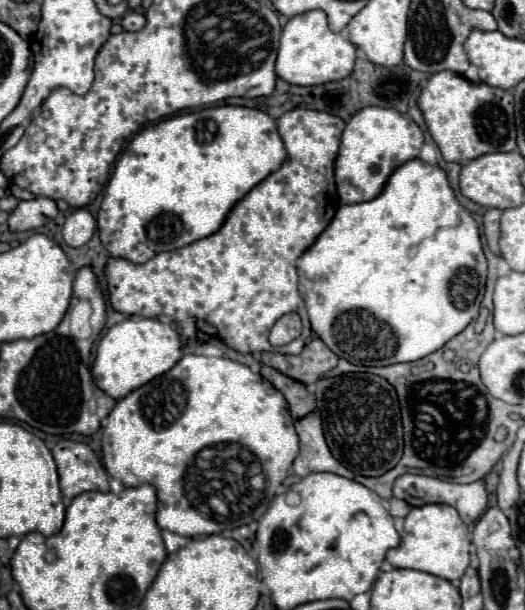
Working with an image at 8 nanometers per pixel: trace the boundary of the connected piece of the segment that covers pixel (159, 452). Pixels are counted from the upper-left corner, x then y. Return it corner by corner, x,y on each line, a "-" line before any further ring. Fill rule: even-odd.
184,354
182,360
166,374
150,380
142,388
118,400
102,430
102,462
108,474
120,480
124,486
152,484
158,490
158,526
186,538
210,536
220,534
222,530
238,528
246,524
246,510
254,512
254,520
260,520
274,498
274,490
286,478
286,470
292,466
296,456
298,434
288,416
288,404
284,396
266,378
230,358
-
204,464
218,464
218,480
234,490
238,502
230,498
228,508
210,506
210,498
218,494
208,486
208,478
202,476
202,470
206,468

